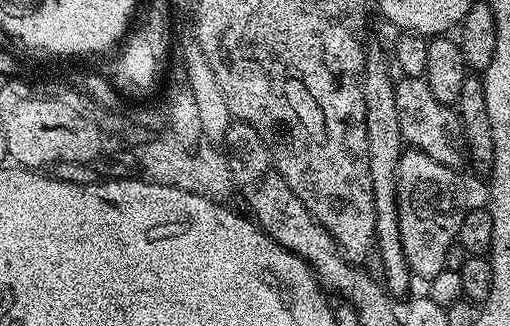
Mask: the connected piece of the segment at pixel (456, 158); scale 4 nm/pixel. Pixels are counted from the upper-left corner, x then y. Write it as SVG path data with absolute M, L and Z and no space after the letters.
M406 76L396 81L397 89L395 90L395 98L397 105L401 111L401 134L404 143L410 149L427 154L431 158L435 158L435 162L446 164L451 169L460 169L460 164L466 163L466 141L462 132L462 124L458 116L456 107L441 104L435 94L431 94L431 90L427 86L427 82L423 78L415 76Z

